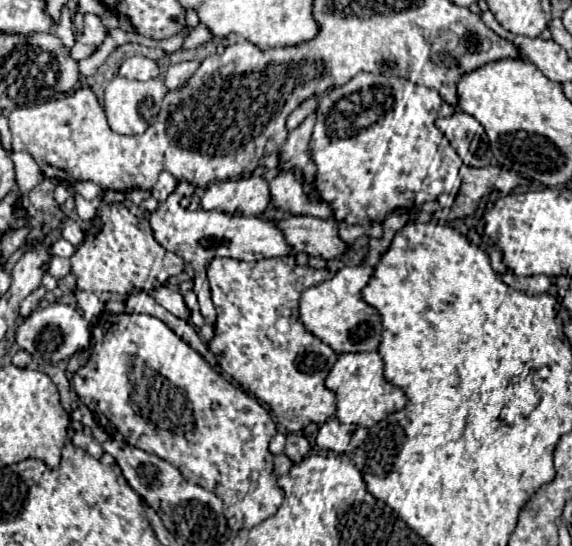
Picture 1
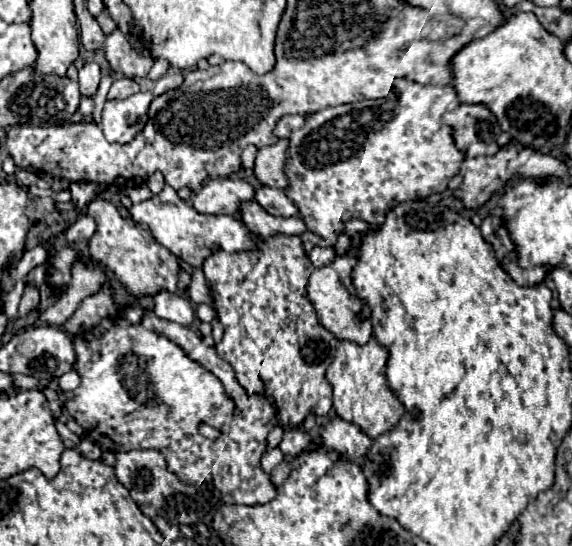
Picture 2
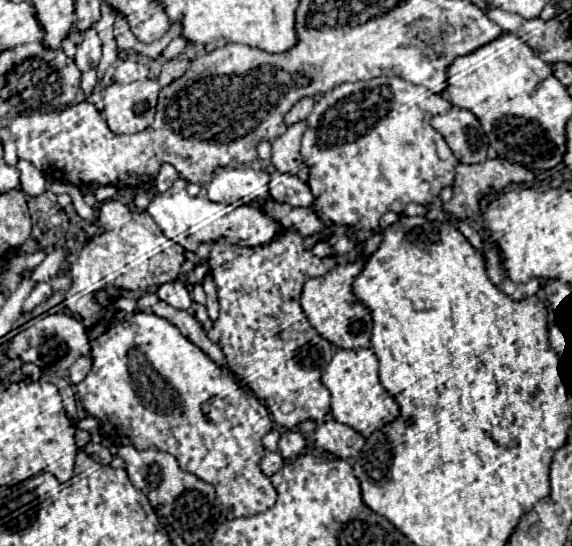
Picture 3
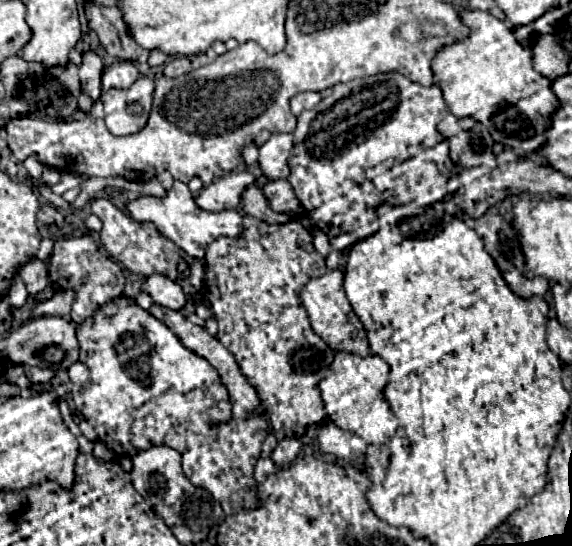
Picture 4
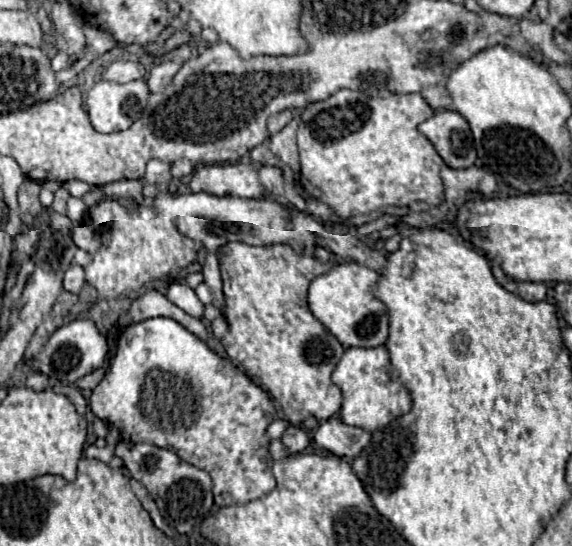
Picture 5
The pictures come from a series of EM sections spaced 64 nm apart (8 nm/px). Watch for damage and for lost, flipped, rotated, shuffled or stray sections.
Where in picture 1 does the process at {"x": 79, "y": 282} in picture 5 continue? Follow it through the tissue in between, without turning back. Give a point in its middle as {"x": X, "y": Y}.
{"x": 60, "y": 268}

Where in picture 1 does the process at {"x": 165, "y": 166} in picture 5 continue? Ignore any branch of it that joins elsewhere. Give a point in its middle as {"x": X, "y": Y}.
{"x": 165, "y": 186}

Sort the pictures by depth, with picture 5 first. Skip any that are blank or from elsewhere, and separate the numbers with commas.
5, 1, 3, 2, 4

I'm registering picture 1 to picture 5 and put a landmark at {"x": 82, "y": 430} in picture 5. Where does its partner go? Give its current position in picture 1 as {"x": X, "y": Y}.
{"x": 66, "y": 414}

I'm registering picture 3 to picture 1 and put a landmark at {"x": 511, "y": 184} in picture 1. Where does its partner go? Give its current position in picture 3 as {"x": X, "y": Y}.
{"x": 505, "y": 178}

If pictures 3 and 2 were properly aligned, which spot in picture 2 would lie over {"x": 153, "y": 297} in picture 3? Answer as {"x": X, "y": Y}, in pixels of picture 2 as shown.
{"x": 154, "y": 311}

